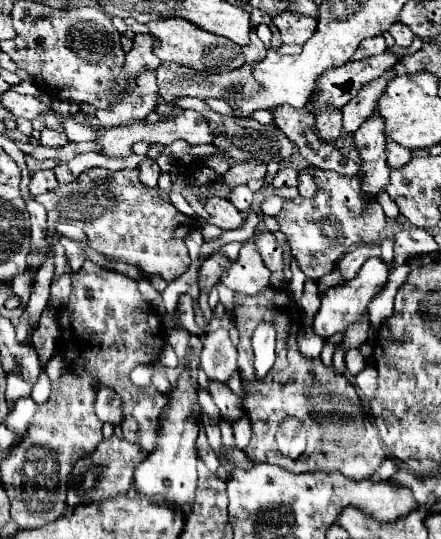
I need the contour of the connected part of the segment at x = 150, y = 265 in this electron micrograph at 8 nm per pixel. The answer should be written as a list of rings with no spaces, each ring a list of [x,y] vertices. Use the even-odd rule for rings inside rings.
[[[93,167],[83,171],[75,181],[59,185],[35,199],[47,209],[47,221],[51,227],[67,223],[83,229],[89,247],[113,259],[137,265],[143,277],[161,275],[165,281],[173,281],[191,265],[185,239],[197,229],[197,221],[175,209],[167,191],[159,185],[153,189],[141,185],[139,169],[109,171]],[[61,197],[67,197],[67,201],[61,201]]]

